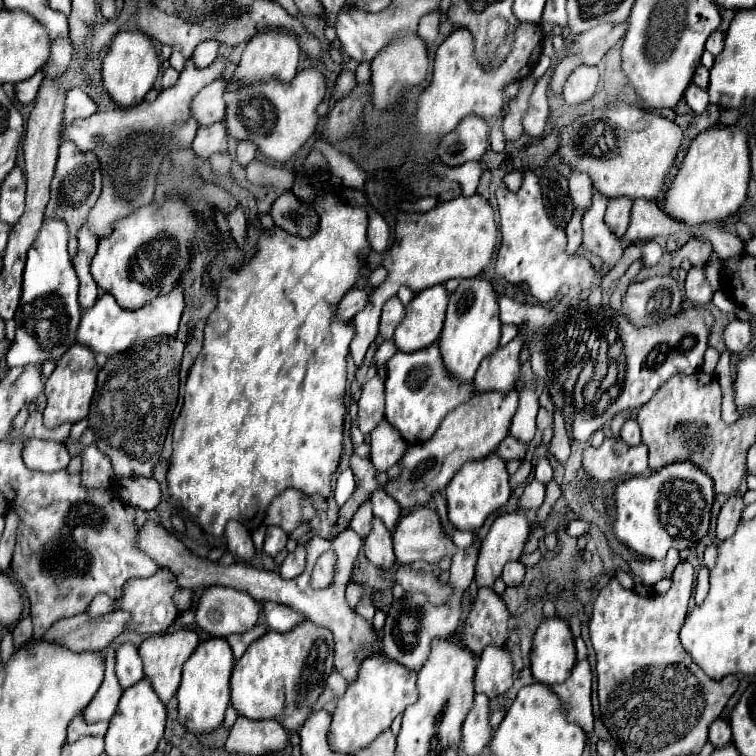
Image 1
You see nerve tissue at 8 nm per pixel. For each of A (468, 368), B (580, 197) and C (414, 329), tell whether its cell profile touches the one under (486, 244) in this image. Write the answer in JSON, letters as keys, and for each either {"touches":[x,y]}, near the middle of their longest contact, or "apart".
{"A":{"touches":[470,277]},"B":"apart","C":{"touches":[430,287]}}

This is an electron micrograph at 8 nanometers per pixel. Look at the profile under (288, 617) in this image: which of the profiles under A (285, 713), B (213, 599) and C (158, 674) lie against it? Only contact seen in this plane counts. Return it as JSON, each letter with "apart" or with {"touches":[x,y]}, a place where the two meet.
{"A":{"touches":[289,630]},"B":{"touches":[262,611]},"C":"apart"}

